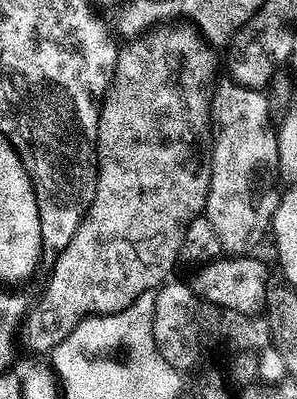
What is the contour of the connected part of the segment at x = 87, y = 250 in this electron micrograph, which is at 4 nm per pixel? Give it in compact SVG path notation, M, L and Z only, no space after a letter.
M165 23L157 28L150 29L140 37L133 37L127 42L128 45L119 50L116 54L116 66L112 81L108 85L108 92L104 94L100 102L100 118L98 119L98 139L96 140L96 190L90 207L84 213L80 221L78 231L66 243L66 247L55 254L56 262L48 273L48 282L40 293L40 302L28 313L28 318L21 320L18 325L18 341L29 349L32 355L48 355L53 349L78 327L78 323L89 315L101 313L117 313L134 299L143 293L150 293L160 288L165 281L173 276L172 268L176 261L181 260L180 248L182 239L186 239L186 227L195 217L201 216L206 207L206 199L210 191L210 175L212 174L212 139L214 130L212 128L212 90L218 80L216 74L216 53L200 36L195 28L184 23Z

